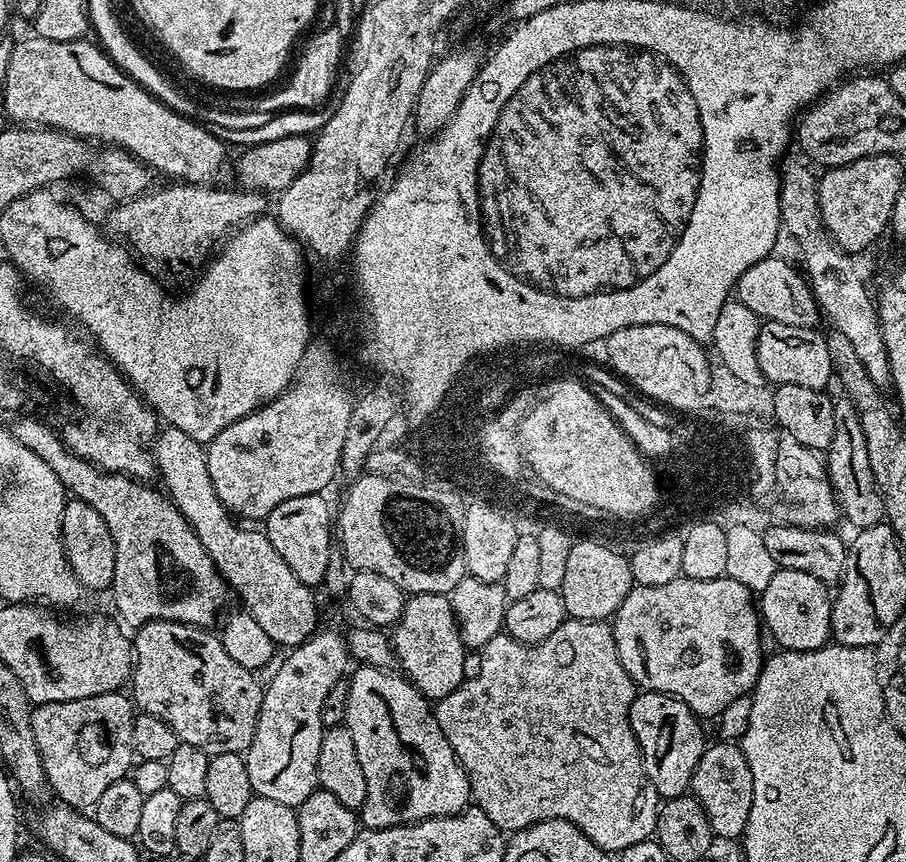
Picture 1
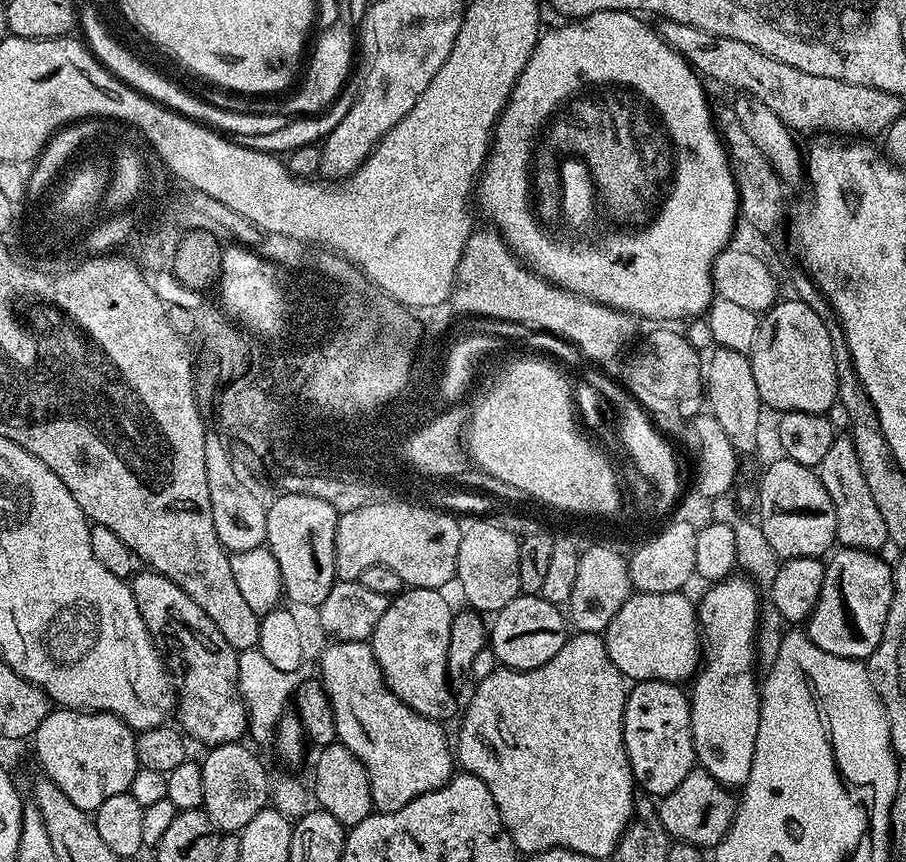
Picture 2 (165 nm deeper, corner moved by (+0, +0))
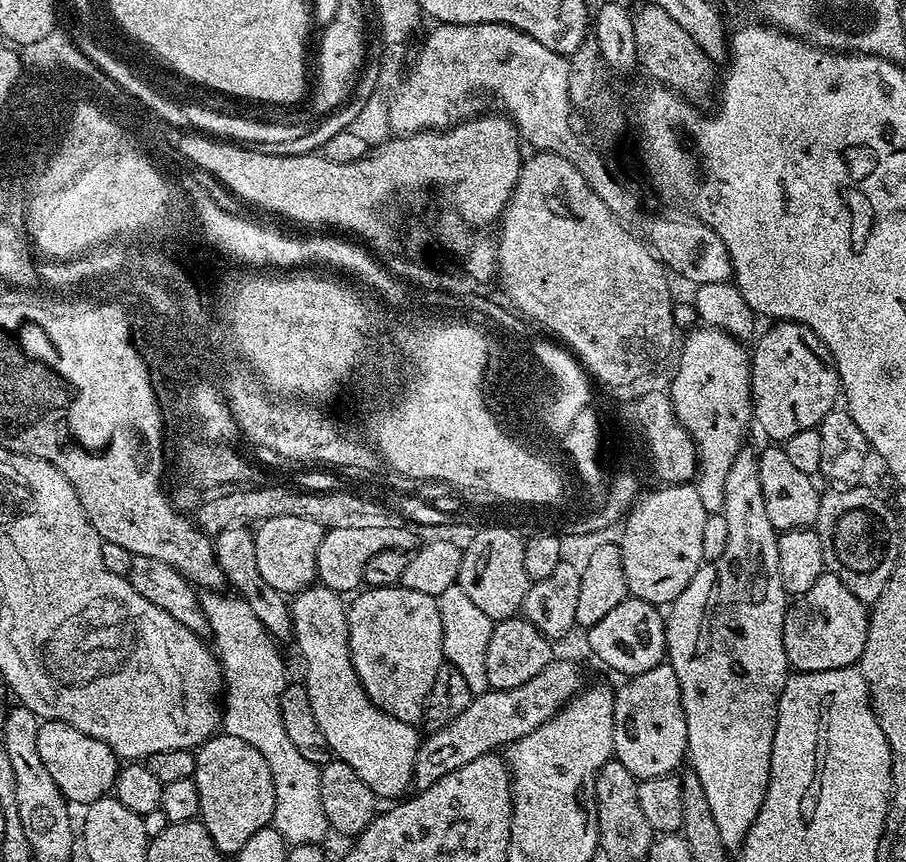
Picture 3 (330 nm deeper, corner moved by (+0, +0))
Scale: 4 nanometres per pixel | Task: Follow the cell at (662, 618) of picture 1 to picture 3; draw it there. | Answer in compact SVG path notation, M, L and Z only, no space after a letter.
M629 598L618 602L602 622L594 622L594 626L587 629L588 648L605 664L608 668L613 668L616 672L621 672L624 678L631 678L642 674L646 670L654 670L654 666L665 663L668 650L668 629L666 627L666 616L657 605Z

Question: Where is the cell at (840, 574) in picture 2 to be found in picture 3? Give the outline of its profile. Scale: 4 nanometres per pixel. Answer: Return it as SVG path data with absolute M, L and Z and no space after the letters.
M830 570L806 590L789 607L788 616L784 619L784 645L786 646L786 658L789 665L796 672L821 672L822 670L838 670L839 668L851 668L859 661L862 650L866 650L866 638L868 637L869 609Z

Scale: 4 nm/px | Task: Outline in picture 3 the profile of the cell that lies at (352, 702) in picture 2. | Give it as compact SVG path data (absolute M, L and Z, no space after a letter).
M323 586L304 588L291 597L290 611L292 636L304 659L302 683L310 694L310 710L314 710L322 734L326 734L333 757L351 766L377 798L385 796L392 802L403 797L413 787L414 758L422 736L416 733L417 725L386 714L364 693L348 645L345 597Z

